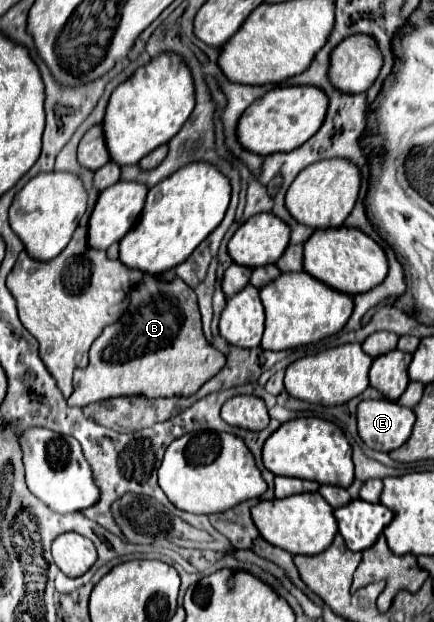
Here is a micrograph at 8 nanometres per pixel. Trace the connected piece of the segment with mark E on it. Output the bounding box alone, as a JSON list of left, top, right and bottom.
[357,399,415,453]

